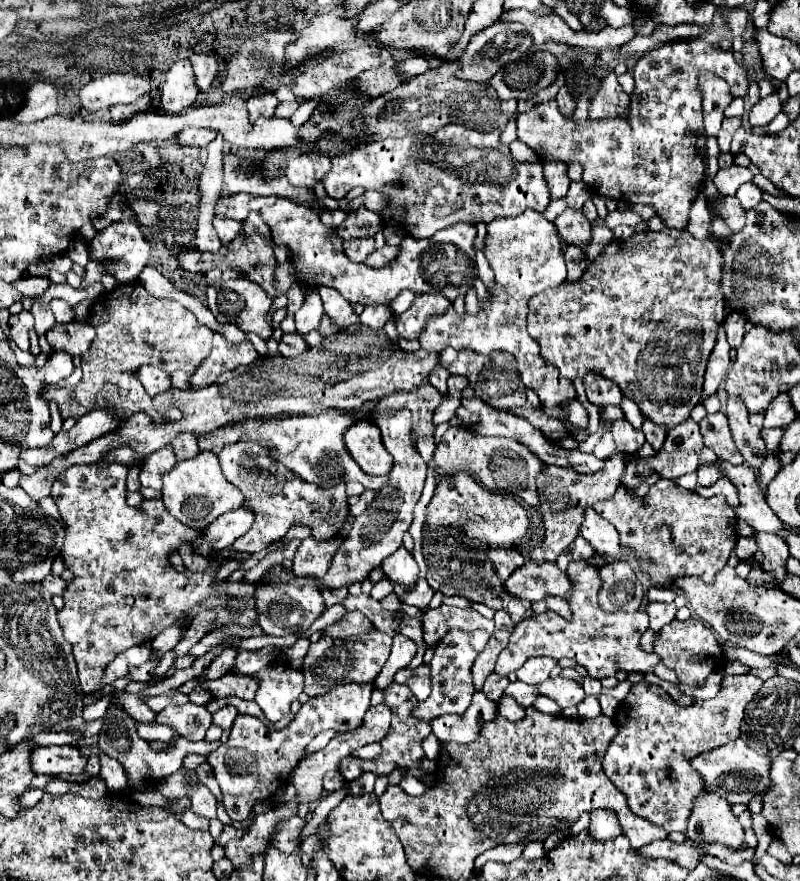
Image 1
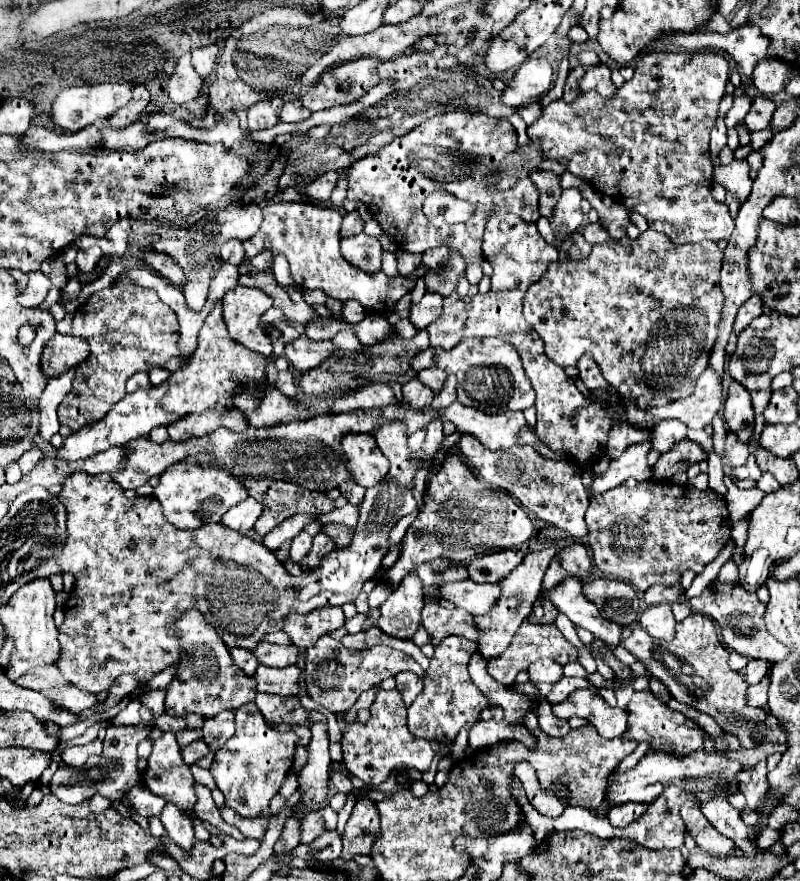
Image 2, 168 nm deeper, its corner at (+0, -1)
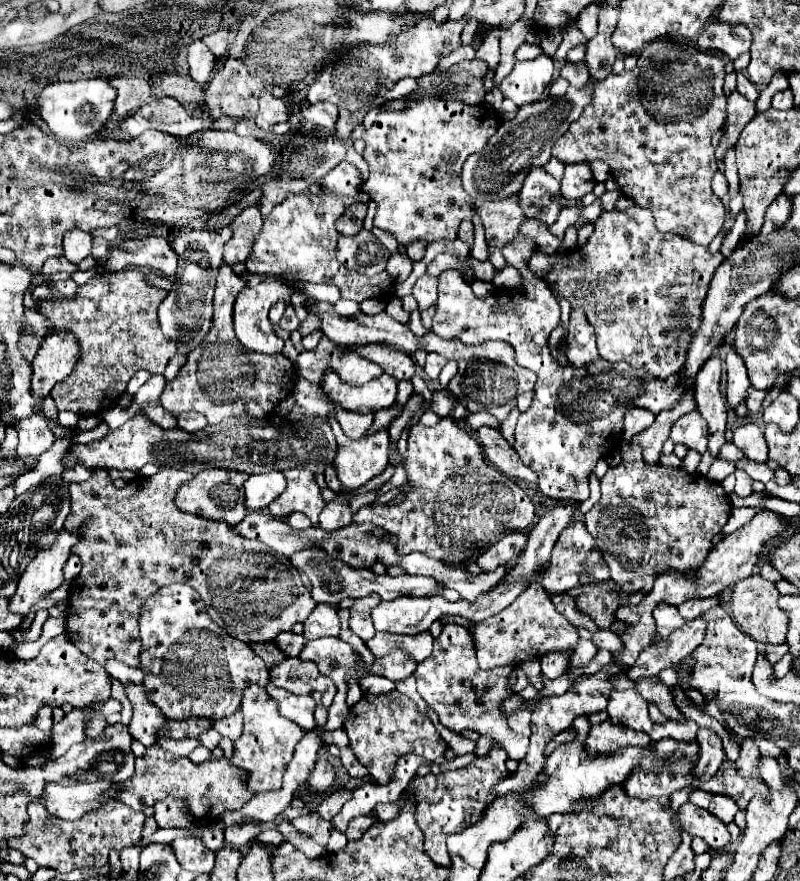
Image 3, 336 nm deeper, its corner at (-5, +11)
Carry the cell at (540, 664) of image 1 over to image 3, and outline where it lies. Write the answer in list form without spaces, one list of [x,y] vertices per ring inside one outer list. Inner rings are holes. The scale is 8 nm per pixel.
[[[545,654],[541,656],[541,668],[543,668],[543,676],[549,680],[555,680],[559,676],[563,676],[567,672],[569,666],[569,656],[567,654]]]

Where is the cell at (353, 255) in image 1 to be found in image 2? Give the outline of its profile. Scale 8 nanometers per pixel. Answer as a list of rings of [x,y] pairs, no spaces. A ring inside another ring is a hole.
[[[362,232],[352,238],[342,238],[340,252],[352,266],[356,266],[364,272],[380,270],[382,246],[380,246],[378,238],[374,238],[374,236],[368,236]]]

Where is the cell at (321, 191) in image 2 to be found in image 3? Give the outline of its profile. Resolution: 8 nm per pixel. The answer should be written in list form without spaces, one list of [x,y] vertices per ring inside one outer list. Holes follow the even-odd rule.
[[[341,162],[337,164],[327,176],[325,176],[325,182],[323,182],[323,188],[327,188],[329,192],[337,194],[337,196],[357,196],[361,192],[361,172],[349,164],[349,162]]]

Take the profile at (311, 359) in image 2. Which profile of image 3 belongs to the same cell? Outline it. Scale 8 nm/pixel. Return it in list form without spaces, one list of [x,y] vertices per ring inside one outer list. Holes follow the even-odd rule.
[[[361,346],[357,350],[359,354],[363,354],[365,358],[377,362],[383,372],[387,372],[389,376],[397,378],[397,380],[411,380],[415,376],[415,362],[411,354],[405,354],[401,350],[393,350],[391,346]]]

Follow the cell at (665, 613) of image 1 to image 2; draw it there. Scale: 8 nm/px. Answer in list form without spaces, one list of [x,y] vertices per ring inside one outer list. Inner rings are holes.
[[[654,604],[648,606],[642,616],[640,616],[640,626],[644,626],[644,630],[652,636],[652,638],[660,638],[670,642],[674,636],[674,626],[676,620],[672,616],[672,608],[670,604]]]

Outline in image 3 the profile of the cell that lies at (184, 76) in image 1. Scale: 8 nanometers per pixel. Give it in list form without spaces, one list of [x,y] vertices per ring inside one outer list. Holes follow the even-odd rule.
[[[195,40],[189,46],[189,68],[191,68],[191,76],[195,82],[205,84],[215,68],[215,62],[217,58],[201,40]]]

